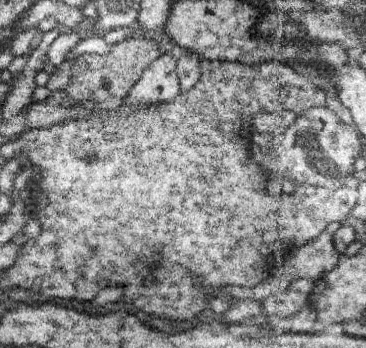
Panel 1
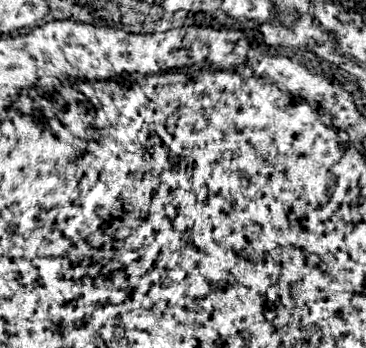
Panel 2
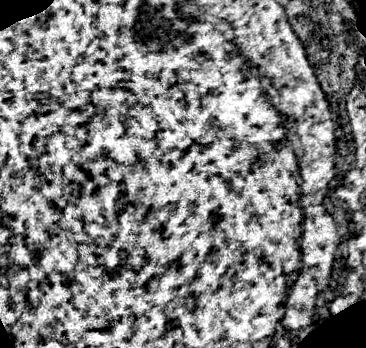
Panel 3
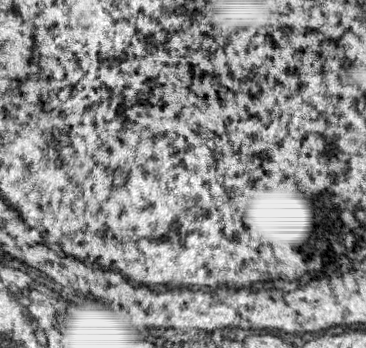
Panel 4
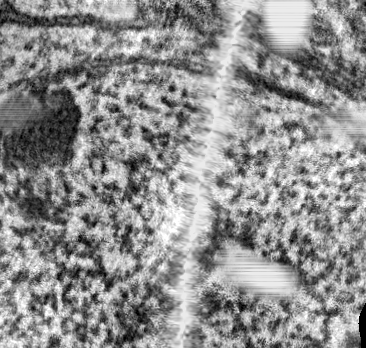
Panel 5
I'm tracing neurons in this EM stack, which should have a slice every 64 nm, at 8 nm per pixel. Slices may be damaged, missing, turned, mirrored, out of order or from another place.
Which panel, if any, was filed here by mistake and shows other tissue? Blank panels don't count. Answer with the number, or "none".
1

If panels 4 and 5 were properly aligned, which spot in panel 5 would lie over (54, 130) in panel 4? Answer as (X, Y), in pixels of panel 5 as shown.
(316, 208)

